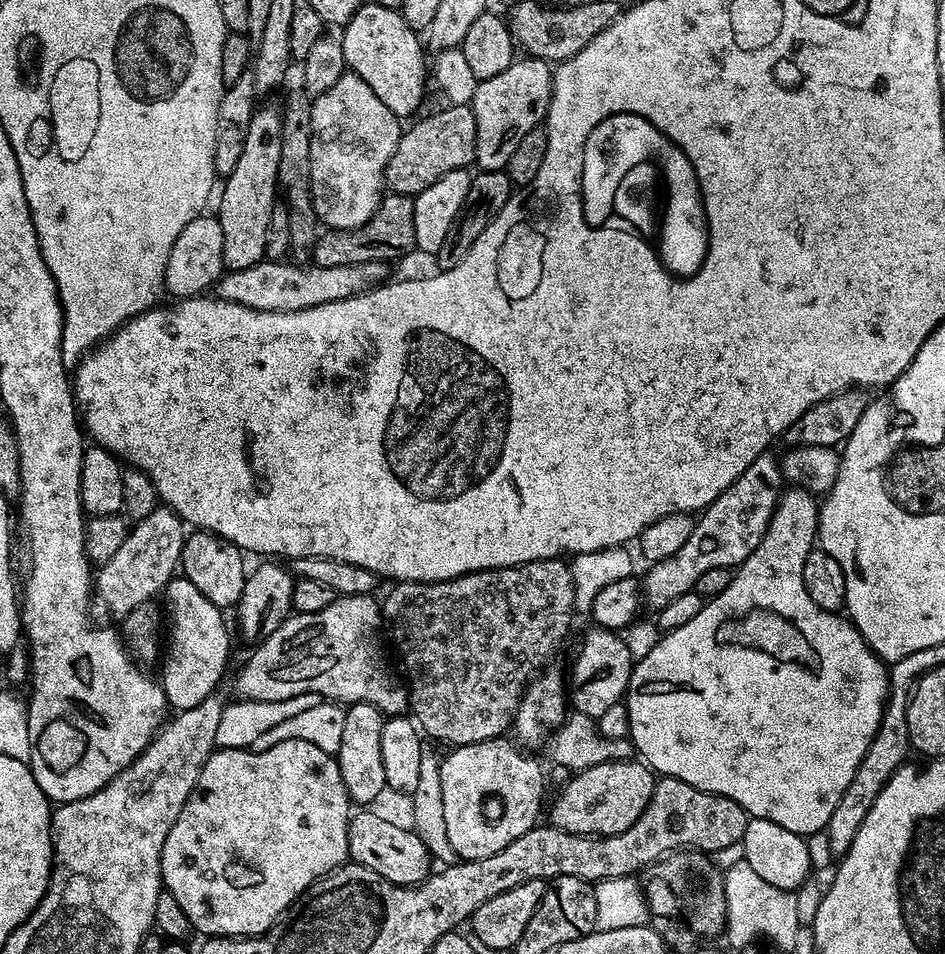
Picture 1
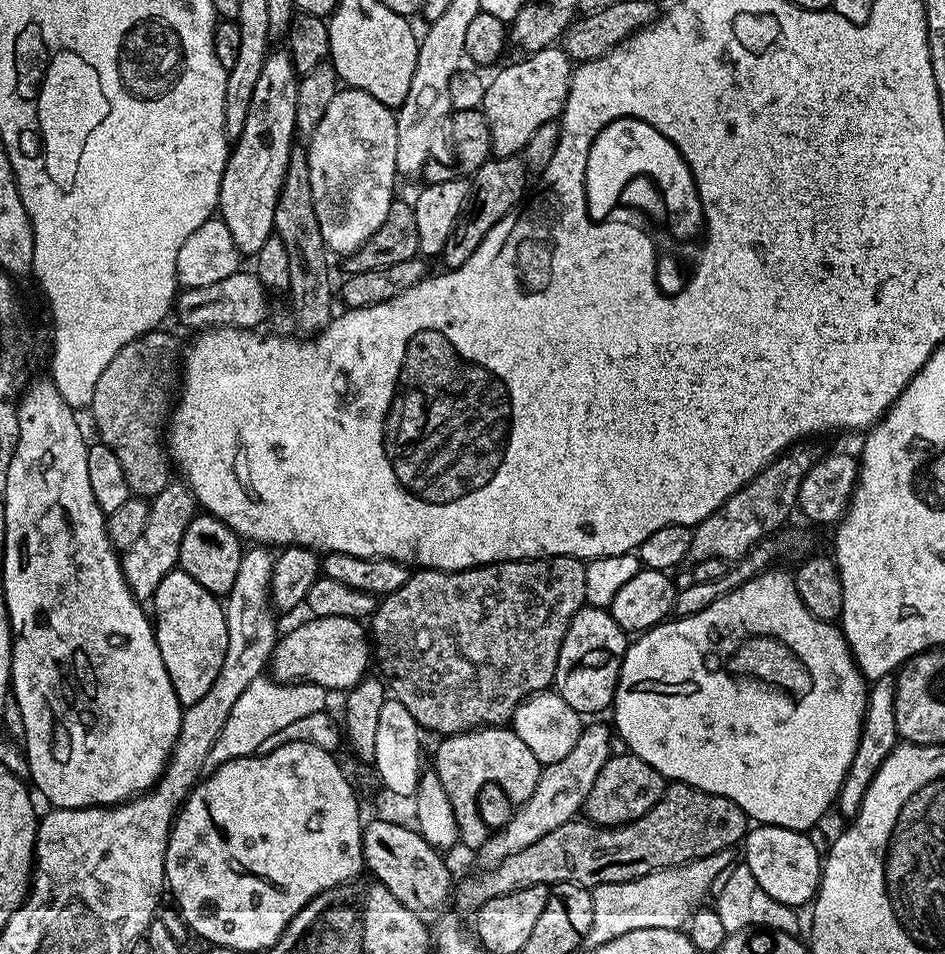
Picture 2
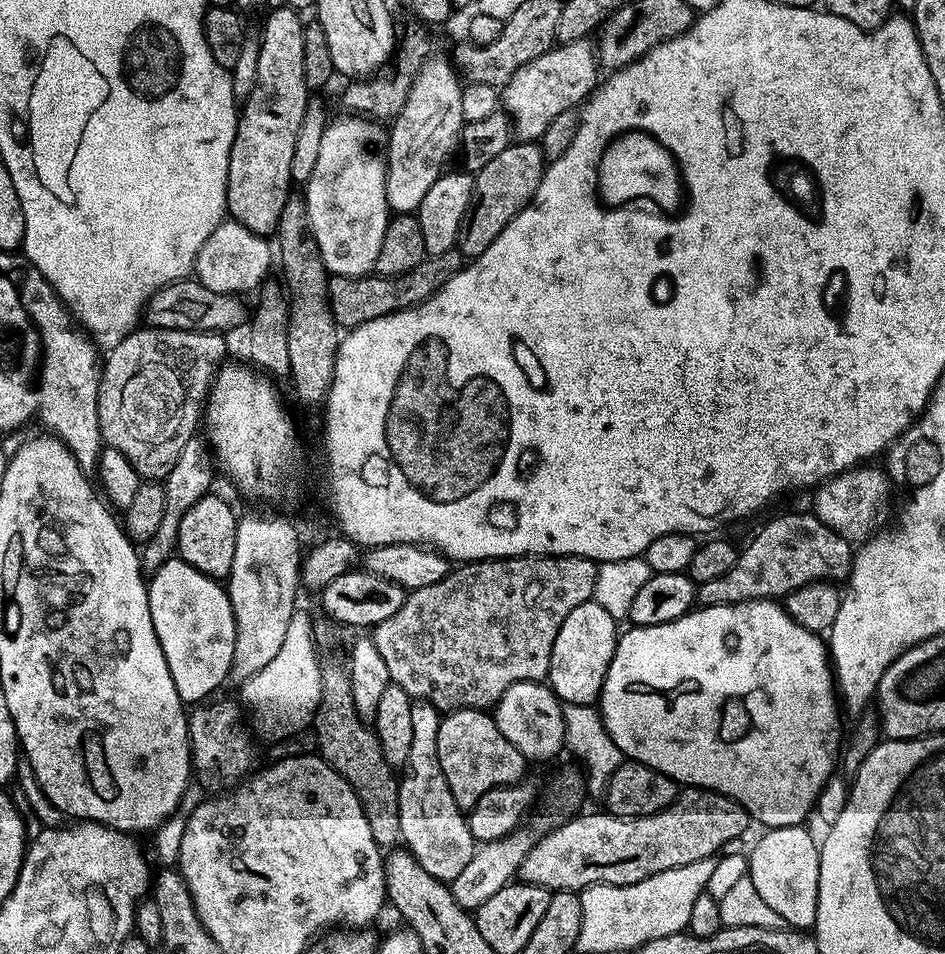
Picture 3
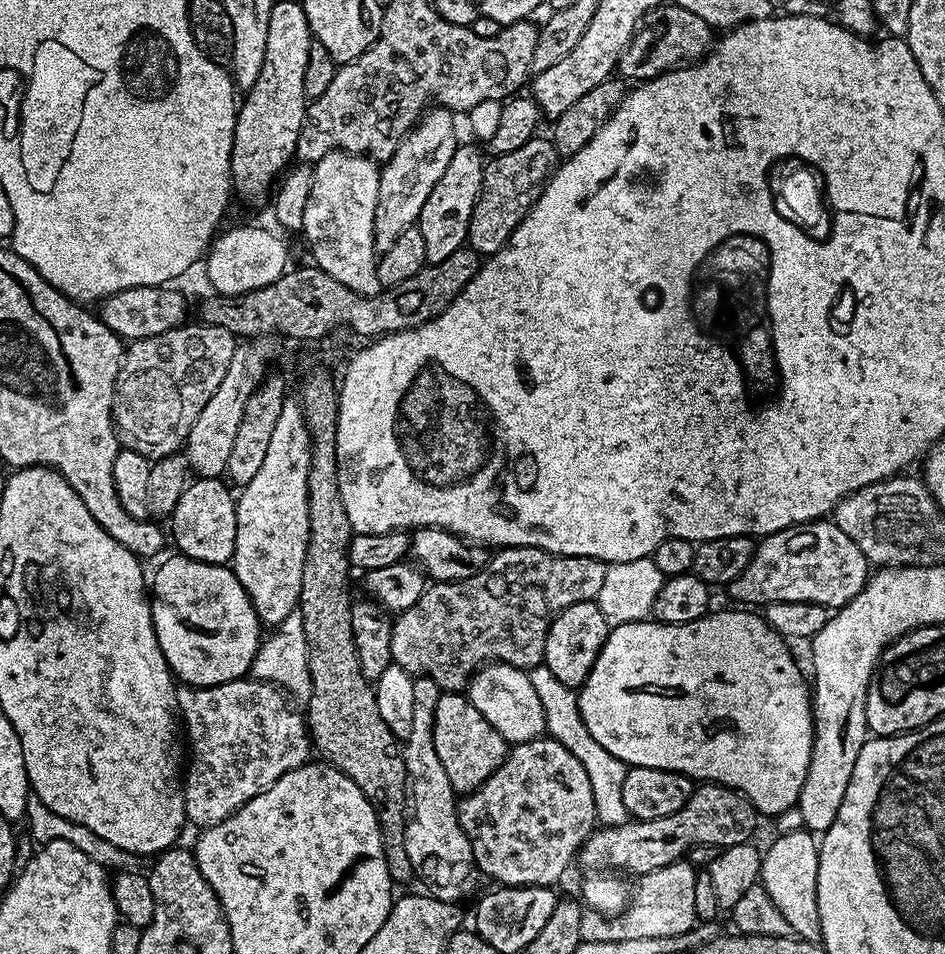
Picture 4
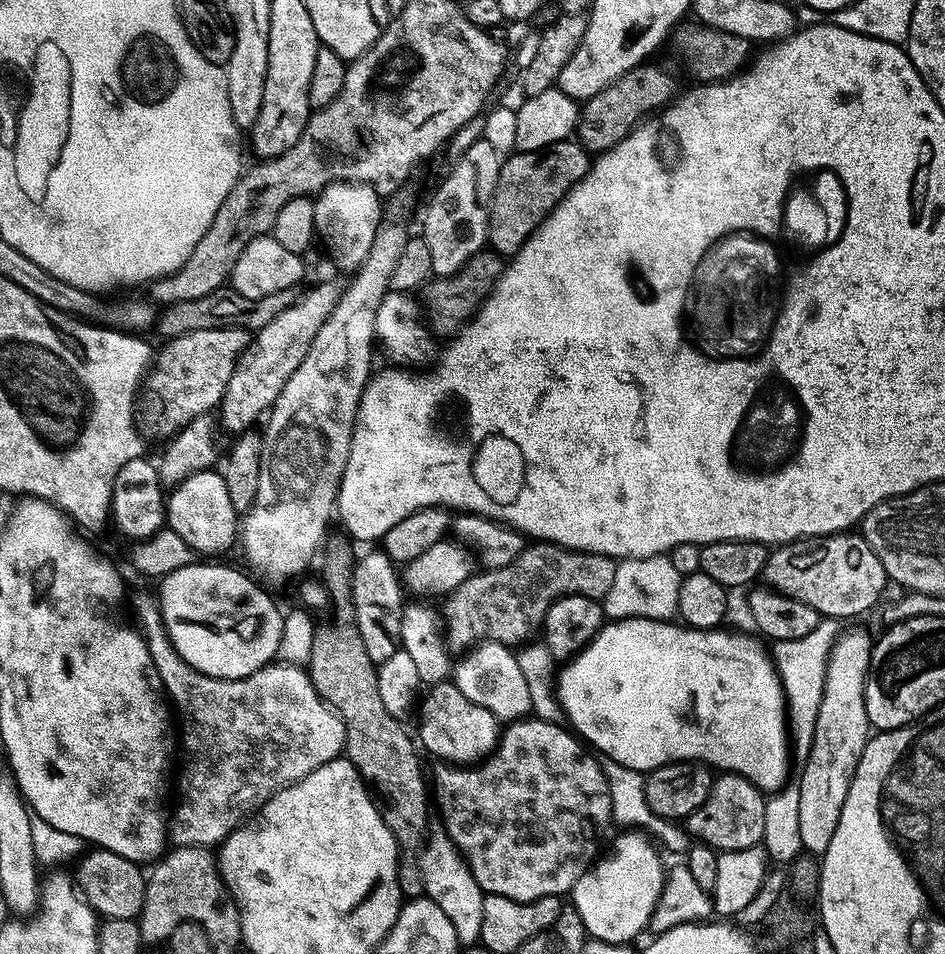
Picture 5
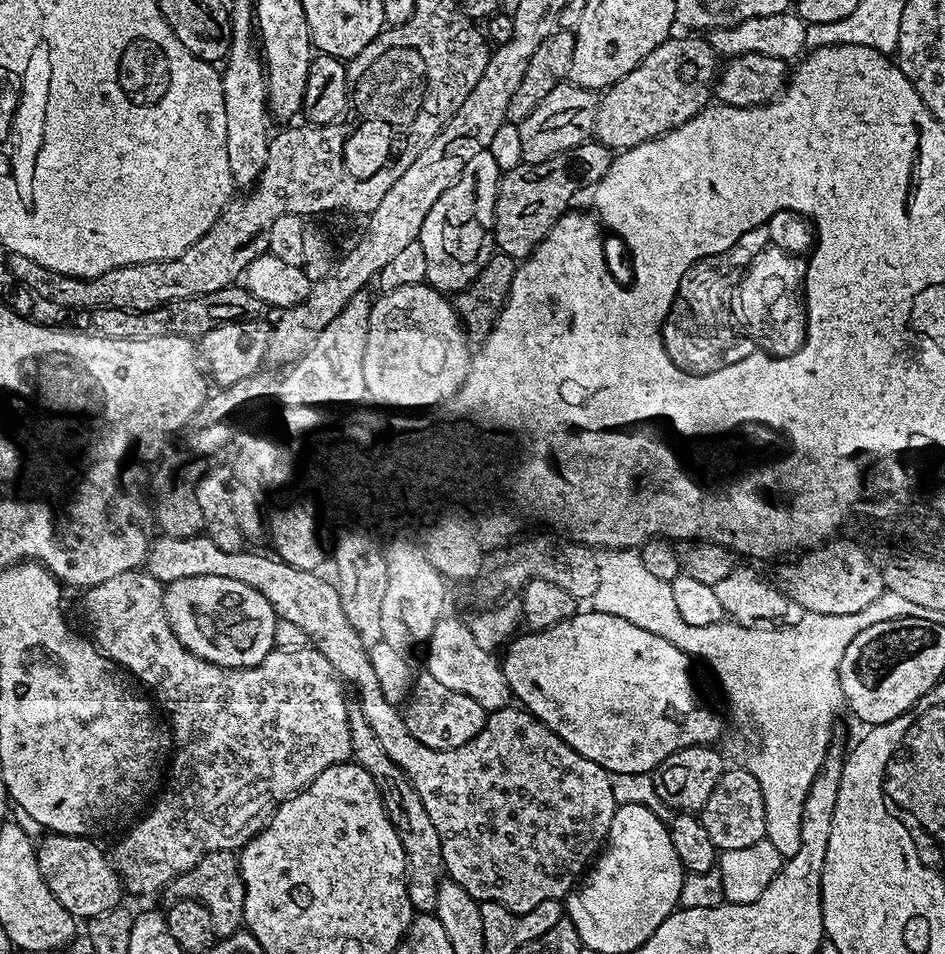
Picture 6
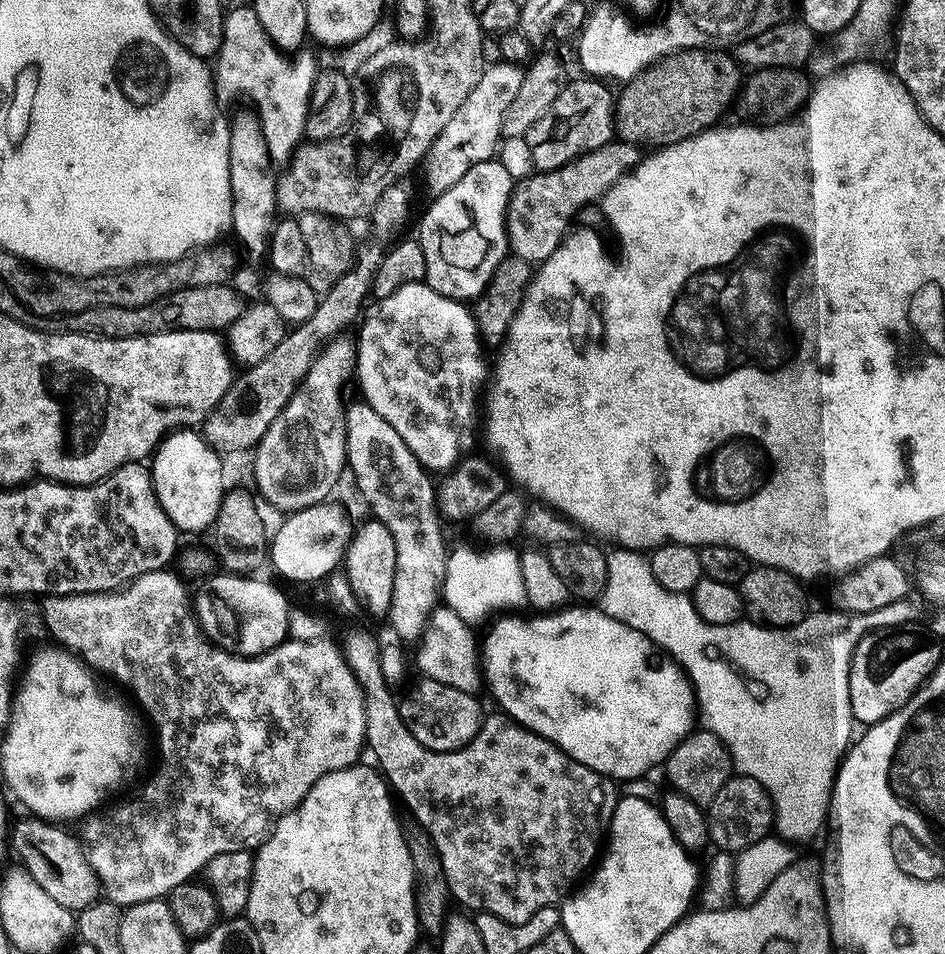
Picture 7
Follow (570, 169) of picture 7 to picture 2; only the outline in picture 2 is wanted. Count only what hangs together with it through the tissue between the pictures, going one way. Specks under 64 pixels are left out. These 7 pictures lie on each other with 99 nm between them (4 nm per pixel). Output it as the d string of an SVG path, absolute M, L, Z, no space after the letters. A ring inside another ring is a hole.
M492 156L477 172L471 173L468 203L464 205L450 238L446 238L442 253L445 269L462 266L462 262L466 262L466 258L470 258L470 254L474 254L474 250L482 246L482 238L490 234L492 227L525 199L524 187L527 186L528 179L530 173L520 156Z

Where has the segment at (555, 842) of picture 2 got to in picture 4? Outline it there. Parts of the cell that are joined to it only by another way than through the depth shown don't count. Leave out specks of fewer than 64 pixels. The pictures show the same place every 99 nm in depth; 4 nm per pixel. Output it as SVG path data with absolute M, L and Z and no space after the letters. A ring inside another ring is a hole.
M704 782L693 791L690 802L686 802L682 810L666 814L666 818L632 820L622 825L597 827L580 848L578 864L588 874L629 872L633 878L639 878L677 863L699 844L704 848L723 850L749 843L756 832L756 819L756 808L744 793L726 788L723 784Z

